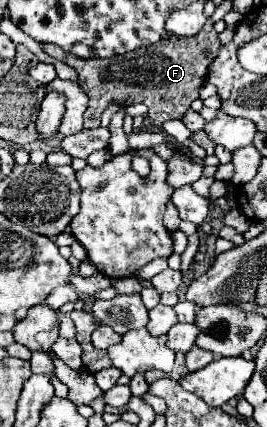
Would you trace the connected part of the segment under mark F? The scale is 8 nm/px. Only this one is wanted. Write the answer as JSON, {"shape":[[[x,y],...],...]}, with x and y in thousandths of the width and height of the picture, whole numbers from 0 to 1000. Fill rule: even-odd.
{"shape":[[[775,47],[760,70],[738,84],[685,89],[633,80],[603,98],[573,108],[543,108],[476,126],[446,126],[401,141],[303,141],[288,131],[258,131],[236,112],[206,103],[161,103],[161,117],[228,141],[266,150],[296,173],[296,197],[333,225],[333,253],[318,262],[318,300],[356,300],[378,290],[378,267],[408,244],[483,248],[528,239],[558,253],[558,286],[603,295],[640,276],[685,276],[700,253],[730,230],[745,230],[745,206],[768,192],[775,159],[790,141],[813,136],[828,112],[820,84],[798,66],[798,52]]]}

